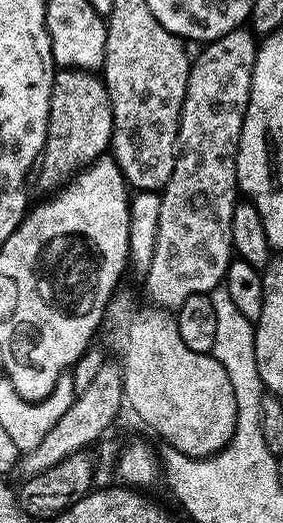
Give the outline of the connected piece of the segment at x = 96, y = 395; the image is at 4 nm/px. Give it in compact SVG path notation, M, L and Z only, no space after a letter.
M104 363L94 375L89 386L78 391L78 396L69 410L62 415L61 420L57 422L49 434L43 438L41 444L31 452L24 452L21 456L21 471L23 476L30 478L57 466L69 454L90 449L97 445L103 437L106 437L111 431L111 423L119 416L119 411L124 411L125 397L123 394L123 373L118 363Z

